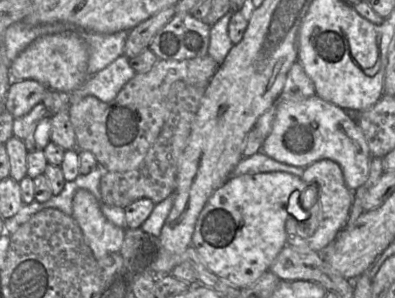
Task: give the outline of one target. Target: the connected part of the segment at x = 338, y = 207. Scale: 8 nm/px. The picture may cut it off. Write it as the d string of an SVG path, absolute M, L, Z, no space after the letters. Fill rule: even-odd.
M323 159L307 166L301 179L308 185L317 187L322 208L322 219L311 237L304 237L298 231L298 220L289 215L286 221L287 245L297 249L323 251L338 237L340 231L346 226L353 204L353 191L345 183L344 175L338 163Z

